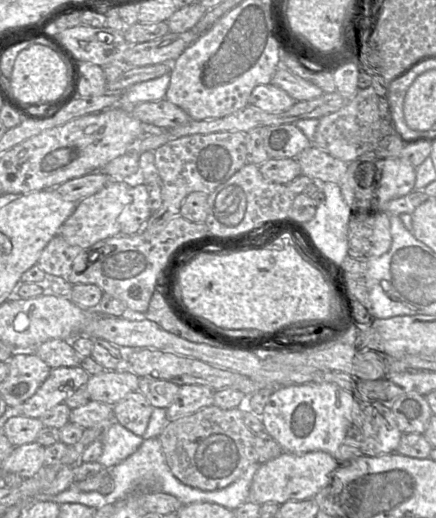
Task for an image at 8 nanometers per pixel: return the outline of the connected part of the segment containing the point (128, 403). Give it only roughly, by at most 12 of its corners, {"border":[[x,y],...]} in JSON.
{"border":[[139,391],[113,405],[114,420],[136,435],[154,407]]}

